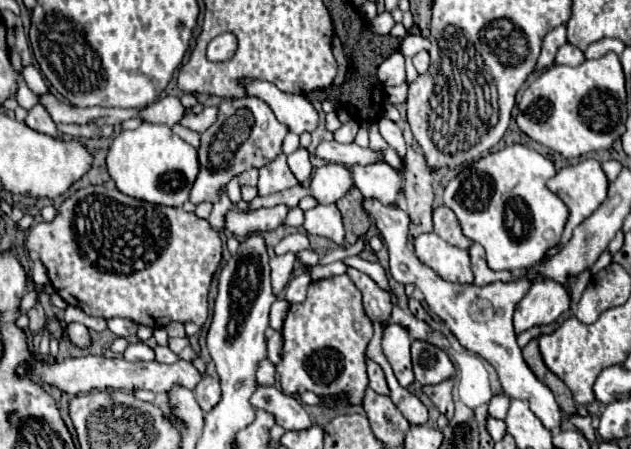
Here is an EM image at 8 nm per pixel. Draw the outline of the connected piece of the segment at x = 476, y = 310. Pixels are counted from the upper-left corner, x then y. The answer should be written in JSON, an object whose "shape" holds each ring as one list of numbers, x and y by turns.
{"shape":[[364,199,362,203,368,219,372,221,372,225,378,229,384,245,388,247,388,255,390,255,390,273,398,283,412,283,416,285,422,293,424,299,428,303,428,307,442,319,446,321,446,325,450,327,450,331,468,331,468,337,464,339,464,345,468,351,484,357,498,373,502,389,508,397,514,399,528,399,530,401,530,409,534,411,534,415,542,421,542,425,548,431,560,429,562,425,562,411,554,399,554,395,550,393,550,389,538,381,538,377,534,377,534,373,528,369,526,361,522,359,522,351,516,343,516,333,514,333,514,325,512,325,512,313,516,303,526,295,526,291,530,289,530,279,524,277,516,277,508,283,490,283,486,287,476,287,476,285,460,285,460,283,450,283,444,281,442,277,438,277,438,273,434,273,430,267,422,265,418,261,418,257,408,251,406,239,408,239,408,225,410,225,410,217,406,217,406,211,400,207,386,207,380,201,370,201]]}

